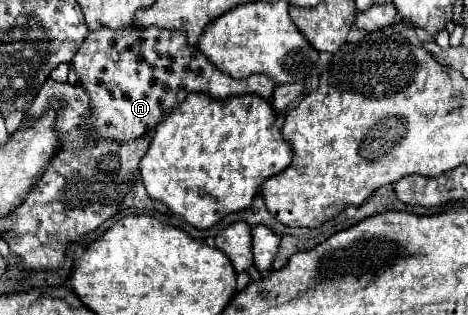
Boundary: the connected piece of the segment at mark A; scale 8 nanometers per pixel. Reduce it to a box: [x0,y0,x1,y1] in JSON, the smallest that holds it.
[71,27,275,141]

